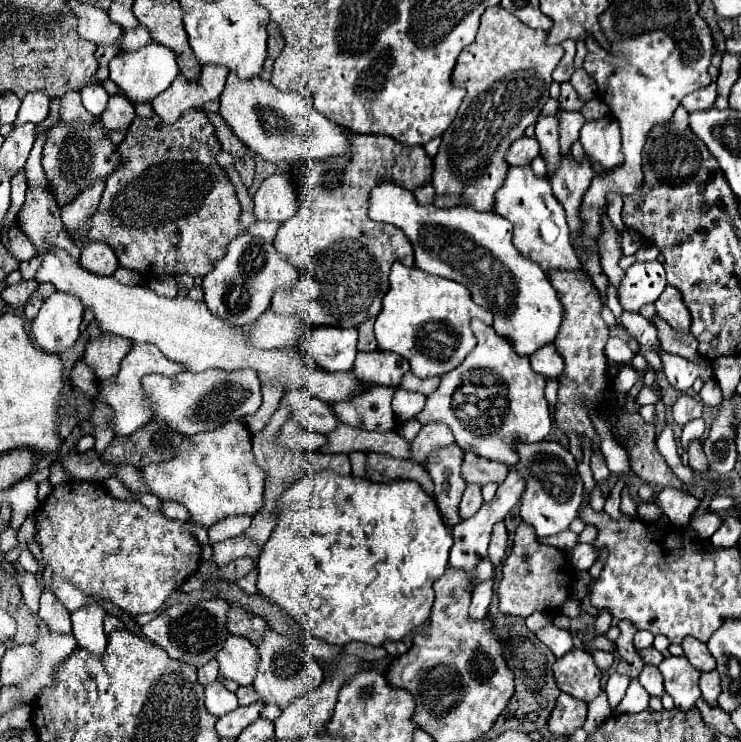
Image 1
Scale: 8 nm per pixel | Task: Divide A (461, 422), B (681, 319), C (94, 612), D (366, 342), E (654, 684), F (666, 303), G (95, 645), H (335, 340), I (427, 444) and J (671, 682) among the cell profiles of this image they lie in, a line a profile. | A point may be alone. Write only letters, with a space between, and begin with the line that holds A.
A
B F
C G
D
E
H
I
J

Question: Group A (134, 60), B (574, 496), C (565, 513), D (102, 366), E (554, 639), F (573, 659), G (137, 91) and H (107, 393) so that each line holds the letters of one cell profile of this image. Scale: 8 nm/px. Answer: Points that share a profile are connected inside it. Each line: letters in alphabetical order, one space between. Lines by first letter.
A G
B C
D
E
F
H

